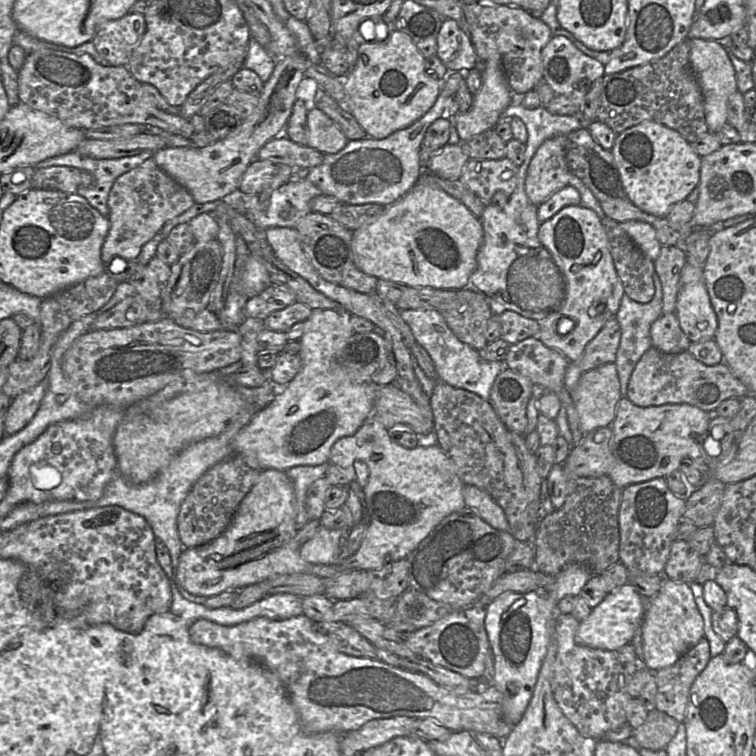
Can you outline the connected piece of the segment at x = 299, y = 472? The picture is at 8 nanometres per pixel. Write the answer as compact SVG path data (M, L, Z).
M327 462L313 466L296 466L285 471L295 489L297 502L296 532L309 521L305 506L307 490L313 482L325 476L329 464Z

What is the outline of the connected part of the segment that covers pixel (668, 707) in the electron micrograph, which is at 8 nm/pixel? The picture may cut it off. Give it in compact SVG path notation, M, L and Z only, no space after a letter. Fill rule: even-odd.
M704 637L676 663L654 673L657 693L655 709L682 723L692 683L711 659L710 646Z

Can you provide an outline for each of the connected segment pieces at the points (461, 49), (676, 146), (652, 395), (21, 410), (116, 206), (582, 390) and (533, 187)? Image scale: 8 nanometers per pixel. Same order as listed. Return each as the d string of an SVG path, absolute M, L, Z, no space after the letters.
M452 19L443 20L437 36L436 56L450 73L466 73L477 67L477 55L470 37Z
M644 121L640 124L637 124L633 127L630 127L623 131L621 134L618 134L614 145L611 149L615 164L617 166L621 182L623 184L624 190L630 199L630 201L637 206L640 210L645 213L651 214L656 217L666 217L670 209L677 203L686 200L688 195L693 191L693 189L698 186L700 182L700 167L701 167L701 157L692 149L690 143L686 141L678 132L668 128L662 124L653 122L653 121Z
M651 347L636 364L627 387L626 398L635 406L651 407L666 404L688 404L706 413L716 410L725 400L742 399L749 394L749 389L737 379L725 363L706 366L696 360L689 352L667 354Z
M46 378L35 388L13 398L4 420L5 435L22 430L36 414L46 392Z
M151 158L115 180L107 203L109 232L101 249L101 261L105 264L105 268L110 266L116 257L135 261L142 247L167 222L183 214L195 202L191 194L161 170Z
M615 363L583 373L570 396L584 435L598 428L611 427L621 399Z
M566 136L545 140L534 154L525 180L525 192L532 204L539 206L550 196L570 185L573 174L566 161Z

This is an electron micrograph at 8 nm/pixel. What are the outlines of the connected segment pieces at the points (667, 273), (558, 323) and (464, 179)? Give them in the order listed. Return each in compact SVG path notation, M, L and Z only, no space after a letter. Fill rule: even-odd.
M662 246L658 258L654 261L663 292L663 314L675 313L679 289L679 280L686 264L685 252L676 246Z
M580 205L567 206L540 224L538 238L551 253L566 282L566 296L561 307L538 321L538 338L544 345L561 352L570 363L577 361L586 345L611 319L616 318L624 288L617 275L608 247L608 237L595 211Z
M507 157L499 160L469 159L459 180L487 206L498 191L508 197L517 185L519 166Z

